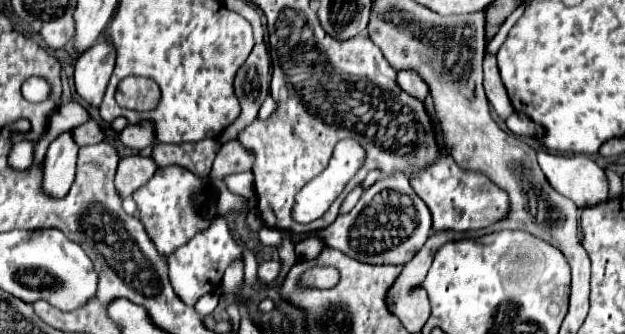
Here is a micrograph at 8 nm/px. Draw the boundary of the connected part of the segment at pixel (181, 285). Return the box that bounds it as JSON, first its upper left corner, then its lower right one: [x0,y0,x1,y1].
[165,216,241,306]

